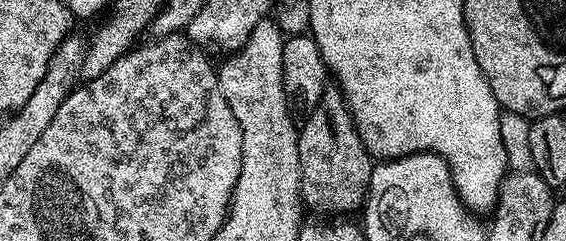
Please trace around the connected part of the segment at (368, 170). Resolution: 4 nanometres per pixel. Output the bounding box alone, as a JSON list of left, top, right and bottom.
[297,85,375,217]

